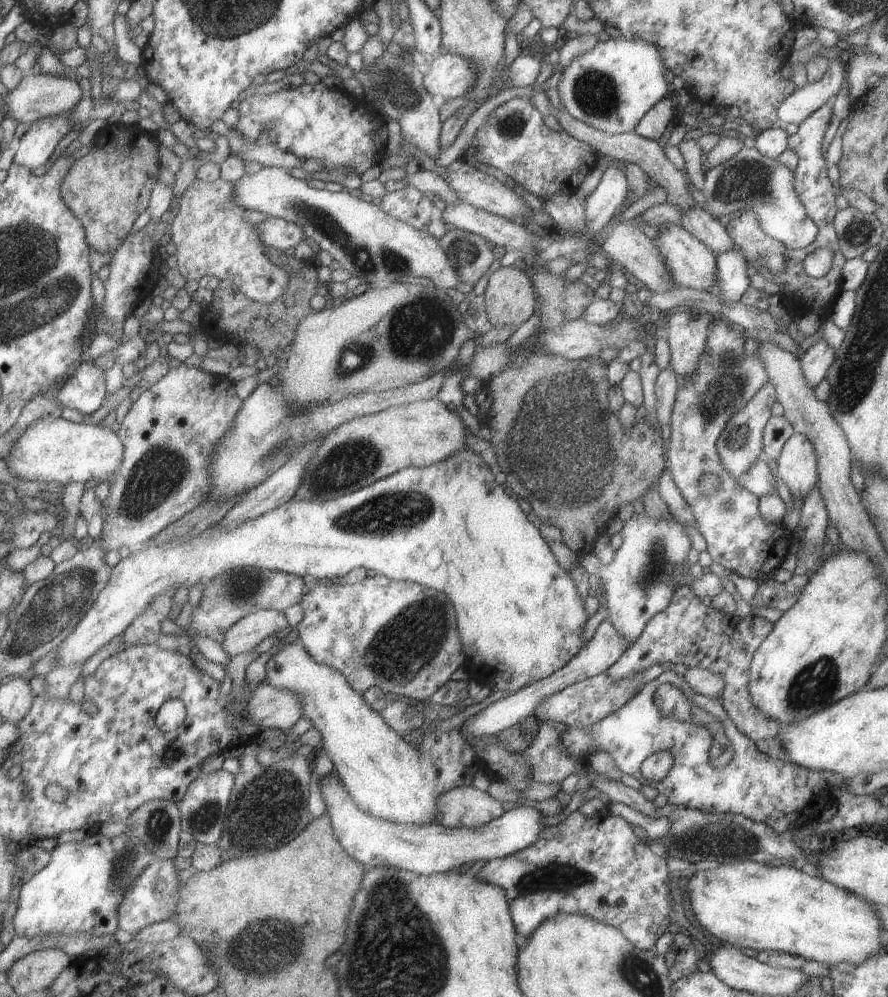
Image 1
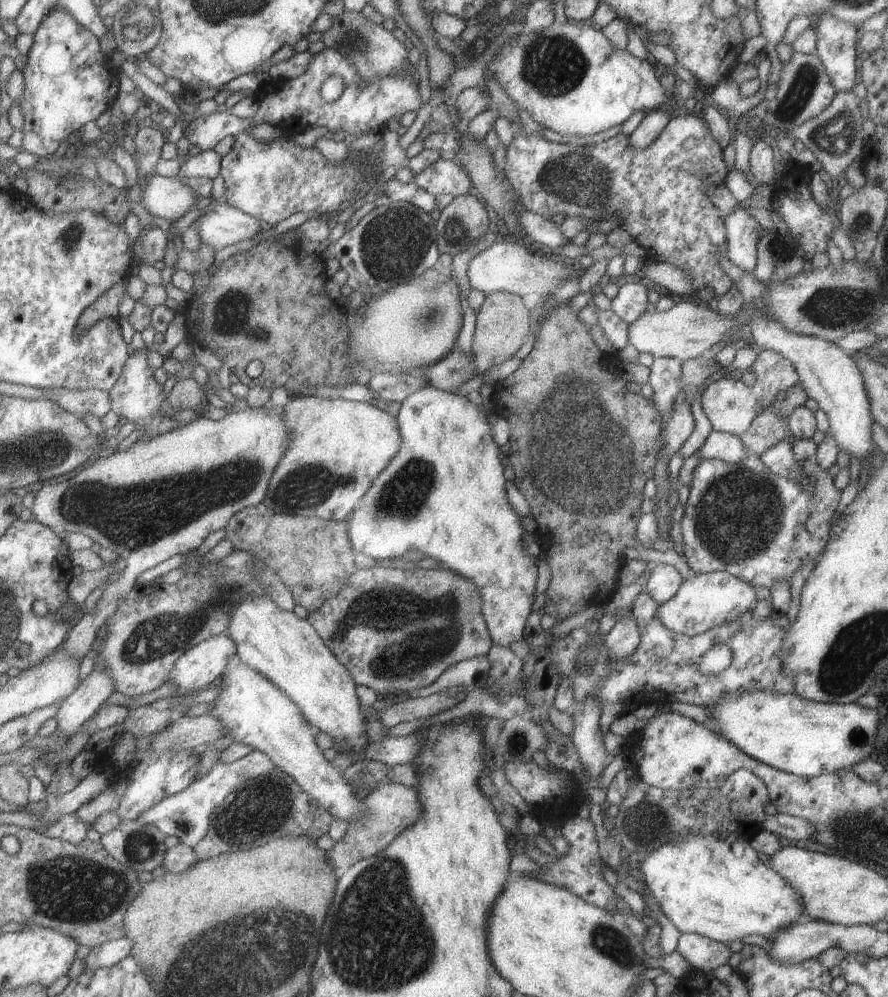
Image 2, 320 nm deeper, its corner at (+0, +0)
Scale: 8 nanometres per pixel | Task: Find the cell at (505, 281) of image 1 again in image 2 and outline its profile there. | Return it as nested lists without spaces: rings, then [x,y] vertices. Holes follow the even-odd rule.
[[[502,291],[484,296],[484,302],[475,316],[475,333],[471,344],[477,373],[481,374],[491,366],[510,359],[531,332],[533,322],[521,299],[518,295]]]

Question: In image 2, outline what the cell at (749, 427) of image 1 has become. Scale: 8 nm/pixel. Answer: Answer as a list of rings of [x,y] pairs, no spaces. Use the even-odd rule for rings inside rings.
[[[757,349],[757,356],[755,356],[752,367],[755,382],[751,386],[743,384],[738,377],[728,377],[727,371],[723,378],[709,382],[707,388],[703,390],[700,400],[701,409],[711,423],[712,431],[728,433],[733,436],[743,434],[763,408],[771,407],[777,392],[787,391],[798,382],[797,372],[789,360],[773,350]]]

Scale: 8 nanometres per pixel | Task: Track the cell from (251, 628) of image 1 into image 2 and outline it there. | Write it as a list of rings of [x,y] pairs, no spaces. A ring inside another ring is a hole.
[[[227,633],[200,642],[176,661],[170,681],[185,692],[211,687],[228,670],[236,655],[236,642]]]

